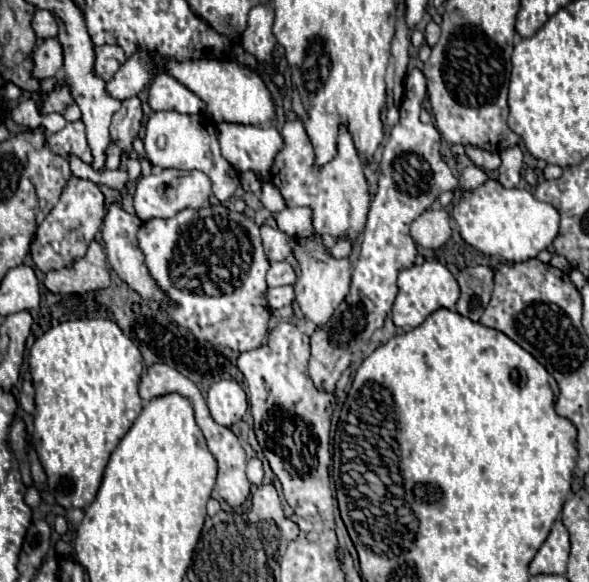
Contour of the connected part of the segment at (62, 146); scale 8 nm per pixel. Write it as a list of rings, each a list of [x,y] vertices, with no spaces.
[[[68,122],[64,130],[52,134],[48,138],[48,148],[54,152],[54,154],[60,154],[60,156],[68,156],[70,152],[76,154],[80,160],[84,160],[86,164],[92,162],[92,156],[90,156],[90,148],[84,134],[84,124],[82,122]]]

